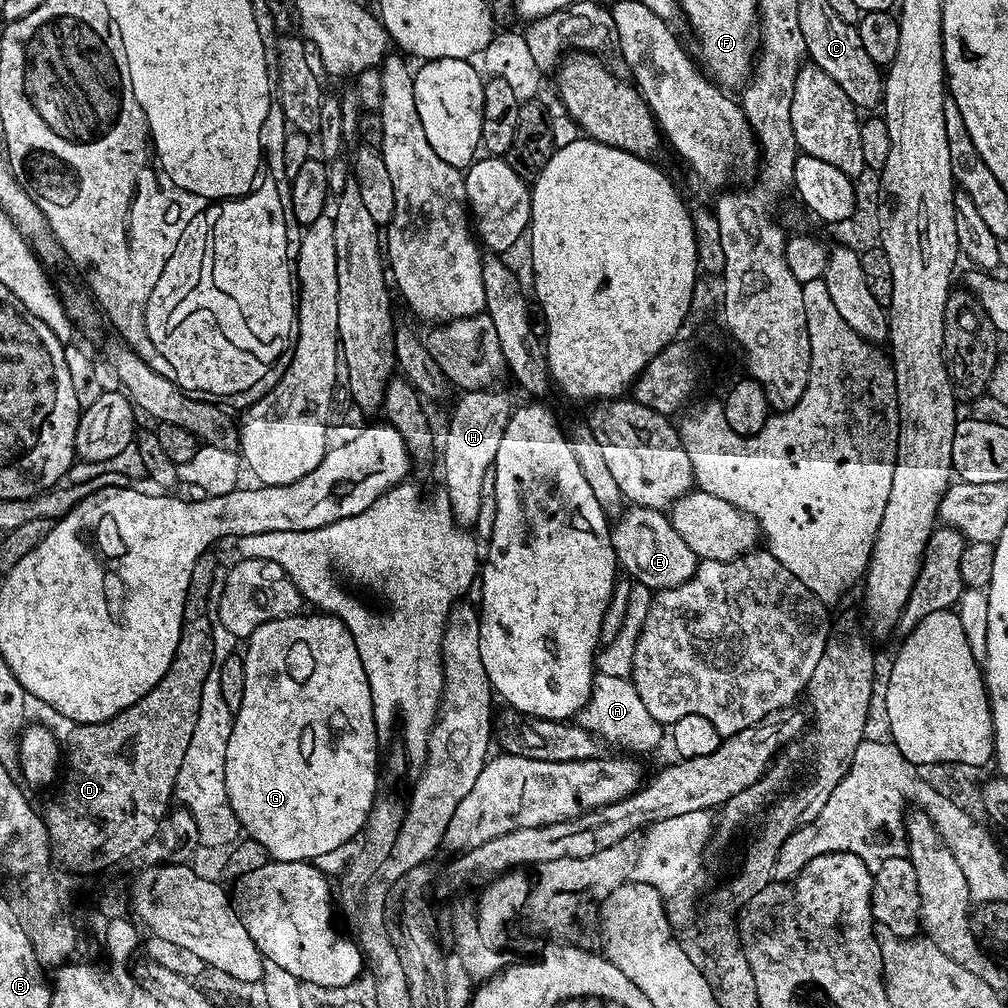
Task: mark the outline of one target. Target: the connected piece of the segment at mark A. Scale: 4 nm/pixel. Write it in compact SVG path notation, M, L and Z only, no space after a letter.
M597 675L592 681L590 698L578 714L578 723L599 737L605 745L617 744L620 748L640 748L643 744L656 744L666 736L665 725L651 717L642 698L638 698L638 690L626 676L610 678Z

